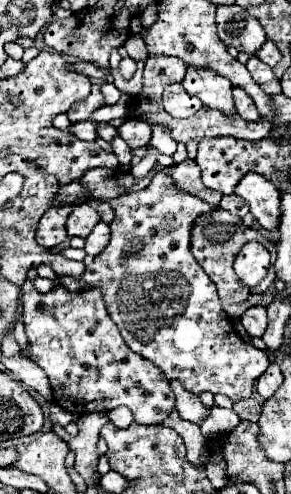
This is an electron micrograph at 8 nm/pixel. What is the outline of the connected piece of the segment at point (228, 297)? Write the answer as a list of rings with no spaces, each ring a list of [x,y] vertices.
[[[243,227],[243,233],[241,233],[239,237],[233,237],[233,239],[229,239],[229,241],[209,241],[209,237],[201,239],[201,237],[195,235],[193,255],[195,255],[197,263],[205,269],[205,273],[211,277],[211,281],[217,285],[217,293],[219,293],[221,303],[243,303],[243,301],[247,301],[249,295],[267,291],[267,289],[273,285],[273,281],[275,281],[275,269],[273,269],[273,263],[271,263],[271,269],[269,269],[271,273],[267,273],[267,277],[257,285],[257,289],[247,289],[247,287],[241,285],[239,277],[237,277],[235,271],[233,271],[233,261],[235,261],[237,253],[241,251],[241,247],[243,247],[247,241],[259,241],[259,243],[267,245],[267,241],[265,241],[257,231],[253,231],[253,229],[245,229],[245,227]]]

